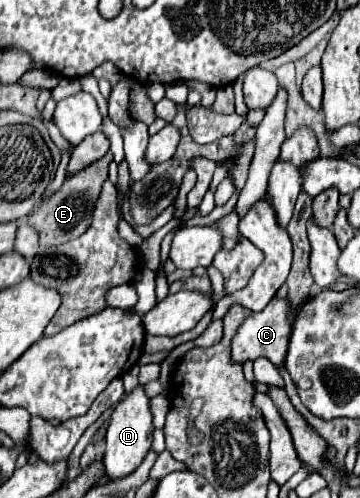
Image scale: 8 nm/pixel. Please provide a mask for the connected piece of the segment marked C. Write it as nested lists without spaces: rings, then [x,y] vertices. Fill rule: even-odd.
[[[274,297],[260,313],[248,315],[242,321],[242,325],[238,327],[238,331],[234,333],[234,337],[230,341],[232,363],[244,365],[246,361],[256,361],[258,357],[266,357],[268,361],[274,363],[276,369],[280,369],[284,365],[286,353],[288,353],[288,343],[290,343],[292,329],[294,329],[294,309],[290,307],[290,301]]]

